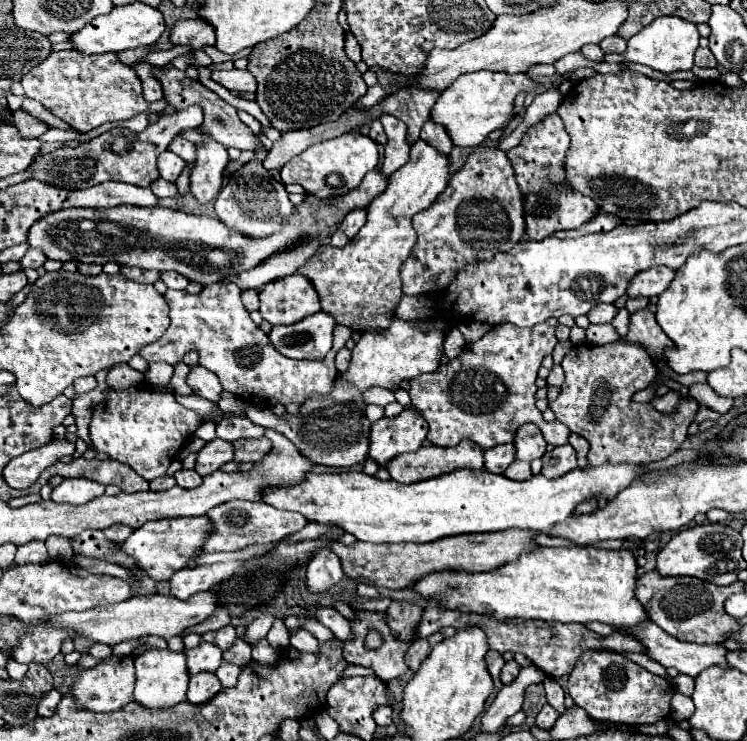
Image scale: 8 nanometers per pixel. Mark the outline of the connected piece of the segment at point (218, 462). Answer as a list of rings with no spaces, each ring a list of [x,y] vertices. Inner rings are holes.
[[[214,439],[210,443],[206,443],[200,451],[198,451],[198,459],[196,459],[196,471],[204,477],[210,475],[218,469],[222,469],[224,463],[234,459],[234,447],[228,441],[222,439]]]

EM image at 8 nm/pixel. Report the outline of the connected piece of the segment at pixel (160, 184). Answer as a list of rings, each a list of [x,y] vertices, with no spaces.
[[[156,179],[154,183],[150,183],[150,189],[154,191],[154,195],[158,197],[174,197],[178,191],[176,191],[176,185],[170,183],[170,181],[164,181],[164,179]]]

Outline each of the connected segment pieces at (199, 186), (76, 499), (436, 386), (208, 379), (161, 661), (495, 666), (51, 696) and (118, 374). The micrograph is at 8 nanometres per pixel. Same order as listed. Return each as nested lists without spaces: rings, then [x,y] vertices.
[[[204,135],[204,139],[206,145],[198,147],[198,159],[190,173],[190,195],[202,205],[216,199],[222,187],[222,171],[230,163],[228,155],[224,155],[222,145],[214,143],[214,139],[208,135]]]
[[[68,477],[58,487],[54,487],[52,501],[82,505],[96,499],[98,495],[104,495],[104,485],[86,477]]]
[[[556,319],[530,329],[502,323],[482,339],[466,343],[456,359],[410,381],[410,407],[428,421],[426,439],[436,447],[450,447],[462,439],[472,439],[482,449],[490,449],[500,443],[512,443],[520,425],[534,423],[548,444],[554,447],[567,444],[571,434],[568,427],[556,420],[544,421],[534,399],[540,363],[558,343],[554,337],[556,325]]]
[[[196,365],[190,369],[190,375],[186,379],[186,383],[194,389],[196,395],[202,395],[204,399],[218,403],[220,395],[222,395],[222,385],[218,383],[218,377],[212,371],[206,371],[204,367]]]
[[[170,649],[146,651],[138,659],[134,659],[136,667],[136,687],[134,701],[148,709],[170,709],[182,701],[186,701],[188,689],[188,669],[184,653],[172,653]]]
[[[496,651],[486,653],[486,667],[488,667],[488,673],[492,675],[492,679],[496,679],[500,675],[502,665],[504,665],[504,659],[500,657],[500,653],[496,653]]]
[[[52,689],[46,697],[42,697],[42,701],[40,701],[40,705],[38,705],[38,715],[40,715],[40,717],[50,717],[50,715],[56,711],[60,699],[62,699],[62,695],[60,695],[56,689]]]
[[[120,363],[108,371],[106,383],[110,389],[130,389],[144,383],[144,373],[134,371],[128,363]]]

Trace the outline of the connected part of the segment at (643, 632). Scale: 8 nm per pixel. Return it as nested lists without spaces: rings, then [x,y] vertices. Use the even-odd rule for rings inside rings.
[[[652,621],[644,623],[642,627],[630,627],[630,631],[624,633],[634,635],[634,639],[640,639],[650,659],[658,661],[664,667],[674,667],[690,677],[696,677],[700,671],[708,669],[710,665],[718,665],[724,669],[730,667],[726,663],[728,651],[722,645],[696,645],[696,643],[678,641],[666,635]]]

